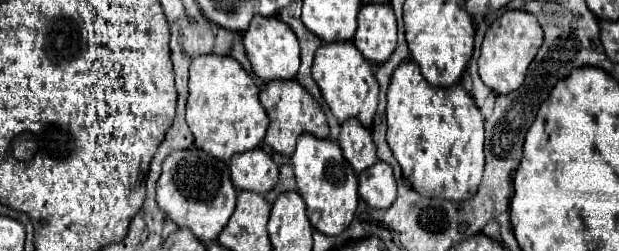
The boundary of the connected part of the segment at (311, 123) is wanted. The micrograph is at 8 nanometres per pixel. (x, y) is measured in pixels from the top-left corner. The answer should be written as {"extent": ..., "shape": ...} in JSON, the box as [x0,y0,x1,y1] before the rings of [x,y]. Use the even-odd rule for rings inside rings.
{"extent":[260,79,328,155],"shape":[[[296,79],[268,81],[260,93],[260,103],[270,117],[270,125],[268,125],[264,143],[270,145],[276,153],[292,155],[294,147],[296,147],[296,139],[302,133],[312,133],[318,139],[328,135],[328,123],[326,123],[326,115],[324,115],[322,107],[316,103],[316,99],[304,87],[298,85]]]}

